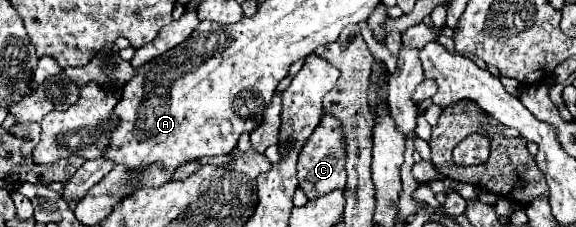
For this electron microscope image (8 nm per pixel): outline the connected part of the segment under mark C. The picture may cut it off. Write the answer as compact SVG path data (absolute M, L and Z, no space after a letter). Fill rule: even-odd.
M324 115L310 139L304 143L300 155L298 155L298 187L306 193L308 199L324 197L336 189L344 189L346 185L346 169L344 169L344 157L342 157L342 143L338 133L338 121L334 117Z

